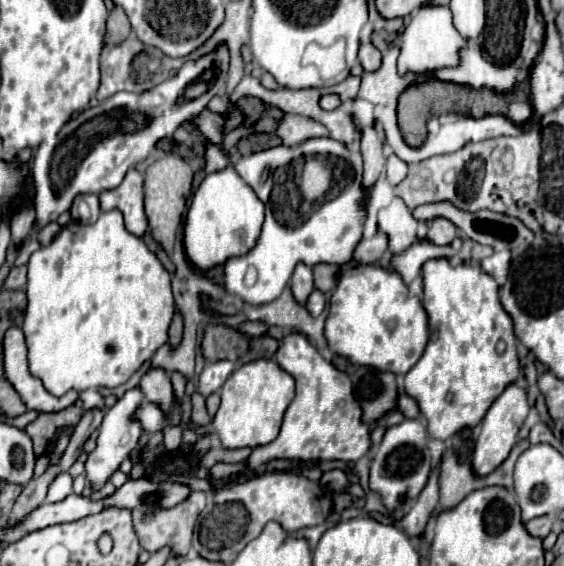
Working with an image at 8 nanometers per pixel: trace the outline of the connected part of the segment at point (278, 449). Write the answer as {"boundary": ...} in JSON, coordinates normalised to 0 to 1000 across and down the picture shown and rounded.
{"boundary":[[[516,587],[516,590],[502,594],[488,629],[491,629],[495,647],[523,668],[527,696],[505,728],[495,770],[470,788],[449,792],[441,813],[438,813],[438,827],[452,830],[452,827],[473,820],[477,813],[495,813],[495,809],[502,809],[502,813],[605,813],[605,816],[629,816],[629,813],[644,809],[647,799],[654,795],[654,753],[640,742],[640,717],[626,703],[619,664],[612,657],[598,654],[587,640],[580,640],[559,618],[559,611],[530,587]]]}

